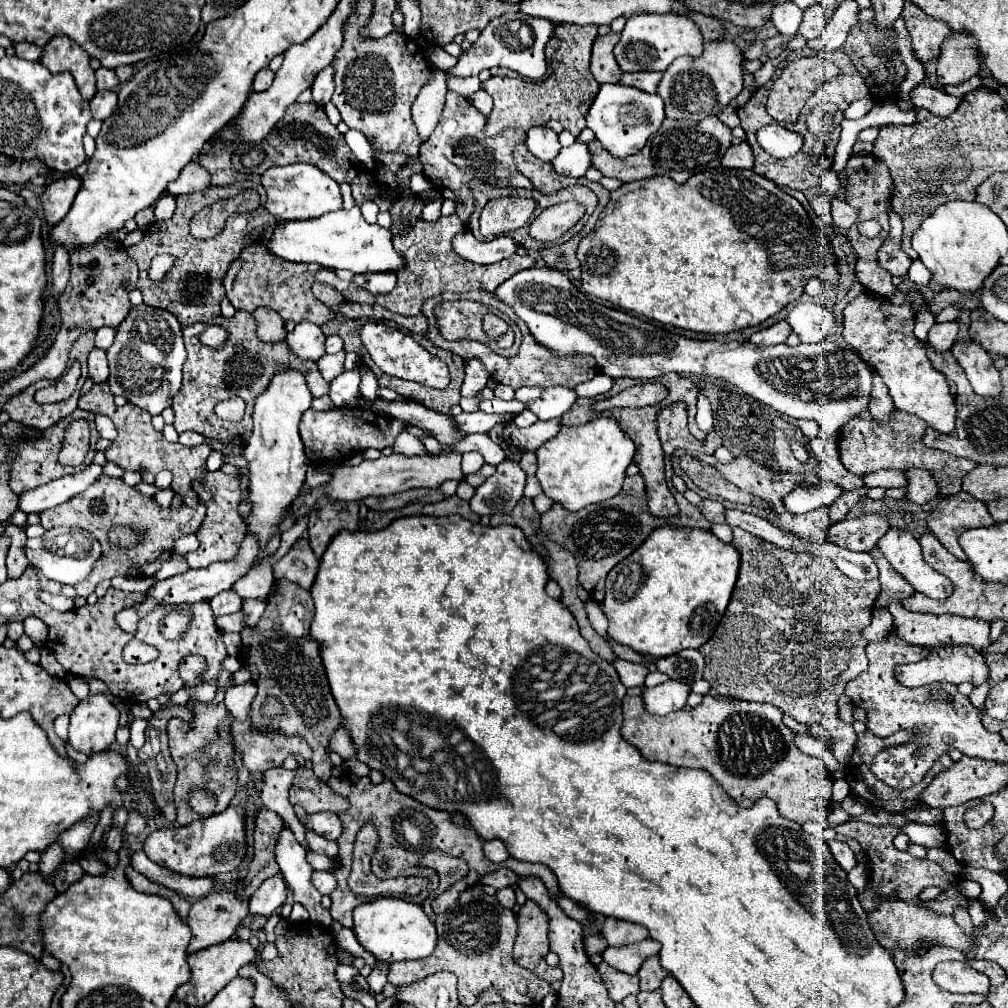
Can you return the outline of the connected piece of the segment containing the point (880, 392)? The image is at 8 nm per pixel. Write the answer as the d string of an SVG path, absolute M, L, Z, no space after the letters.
M873 372L873 392L871 392L871 402L869 402L869 412L873 418L877 418L877 422L889 422L891 414L897 412L897 408L893 408L893 400L885 388L885 384L881 382L881 376L877 376L877 372Z

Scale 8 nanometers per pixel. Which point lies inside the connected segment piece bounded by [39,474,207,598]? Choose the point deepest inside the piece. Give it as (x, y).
(109, 501)

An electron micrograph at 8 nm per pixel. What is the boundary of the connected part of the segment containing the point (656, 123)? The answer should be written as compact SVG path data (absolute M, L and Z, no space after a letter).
M603 84L587 114L587 126L595 132L597 140L601 140L603 148L617 158L637 154L645 146L649 136L659 130L663 120L663 100L657 94L639 92L637 88L623 84Z

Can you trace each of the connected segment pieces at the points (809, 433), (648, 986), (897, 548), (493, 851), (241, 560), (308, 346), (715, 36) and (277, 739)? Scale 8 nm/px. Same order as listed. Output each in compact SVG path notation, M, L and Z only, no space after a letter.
M797 420L795 424L803 430L803 434L805 434L809 440L813 440L813 438L817 436L817 432L819 432L819 426L817 426L815 420Z
M651 956L645 960L645 964L639 968L639 980L641 980L641 990L657 990L661 982L669 976L665 968L659 964L659 956Z
M891 528L877 542L877 548L917 592L923 592L935 600L945 600L951 596L951 580L929 568L929 564L923 560L919 542L909 530Z
M501 840L483 842L483 852L491 862L505 862L509 858L509 852Z
M247 534L245 540L241 542L241 548L237 552L237 560L229 560L229 562L213 562L207 568L199 568L199 570L189 570L185 574L177 574L171 576L167 580L159 580L149 592L145 592L145 600L133 608L127 608L123 612L117 614L117 624L125 630L125 632L135 632L137 630L137 622L141 620L141 616L147 616L149 612L153 612L153 608L157 608L157 604L181 604L181 602L201 602L205 598L213 598L215 594L229 590L241 576L245 576L257 562L257 554L259 554L259 540L253 534Z
M301 322L295 326L293 332L287 334L285 338L289 350L299 358L299 360L311 360L317 362L325 354L325 334L321 332L319 326L311 322Z
M689 12L687 16L701 28L701 34L705 40L719 40L725 34L725 28L717 18L711 18L699 12Z
M251 716L247 720L233 722L233 736L235 736L235 752L243 756L243 764L249 772L263 774L273 766L281 766L281 762L297 752L303 760L311 758L311 748L299 736L285 736L273 728L261 732L253 726Z

